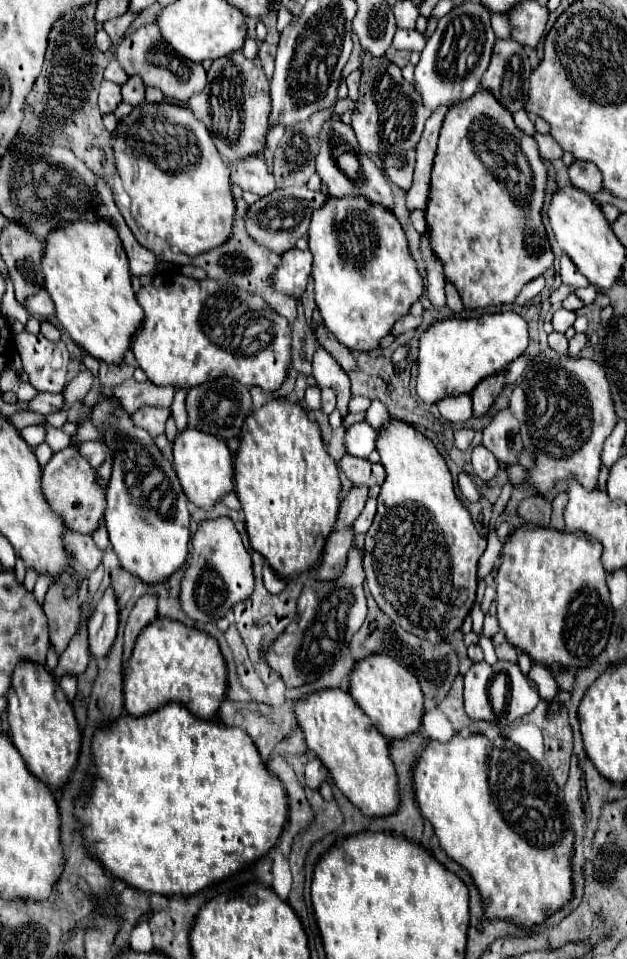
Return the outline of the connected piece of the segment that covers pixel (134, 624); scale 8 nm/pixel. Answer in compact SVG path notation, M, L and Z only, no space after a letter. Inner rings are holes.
M142 595L130 617L128 617L128 623L126 623L126 629L124 629L124 665L128 663L128 657L132 653L132 647L134 647L134 641L138 637L138 633L148 625L152 623L154 619L158 617L158 597L156 595Z

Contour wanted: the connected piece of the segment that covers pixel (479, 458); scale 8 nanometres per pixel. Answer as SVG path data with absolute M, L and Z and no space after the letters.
M478 445L472 451L472 467L482 481L490 481L498 471L498 461L488 449L484 449L484 445Z

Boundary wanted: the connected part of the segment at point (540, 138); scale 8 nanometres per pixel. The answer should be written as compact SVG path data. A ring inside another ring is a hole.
M534 133L534 139L538 143L538 149L540 149L540 157L542 159L560 159L562 157L562 147L552 141L550 135L540 135L540 133Z

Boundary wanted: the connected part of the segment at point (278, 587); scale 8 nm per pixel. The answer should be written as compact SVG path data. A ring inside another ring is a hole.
M264 567L264 585L270 593L282 593L286 587L286 579L282 579L276 571L272 571L272 567Z

